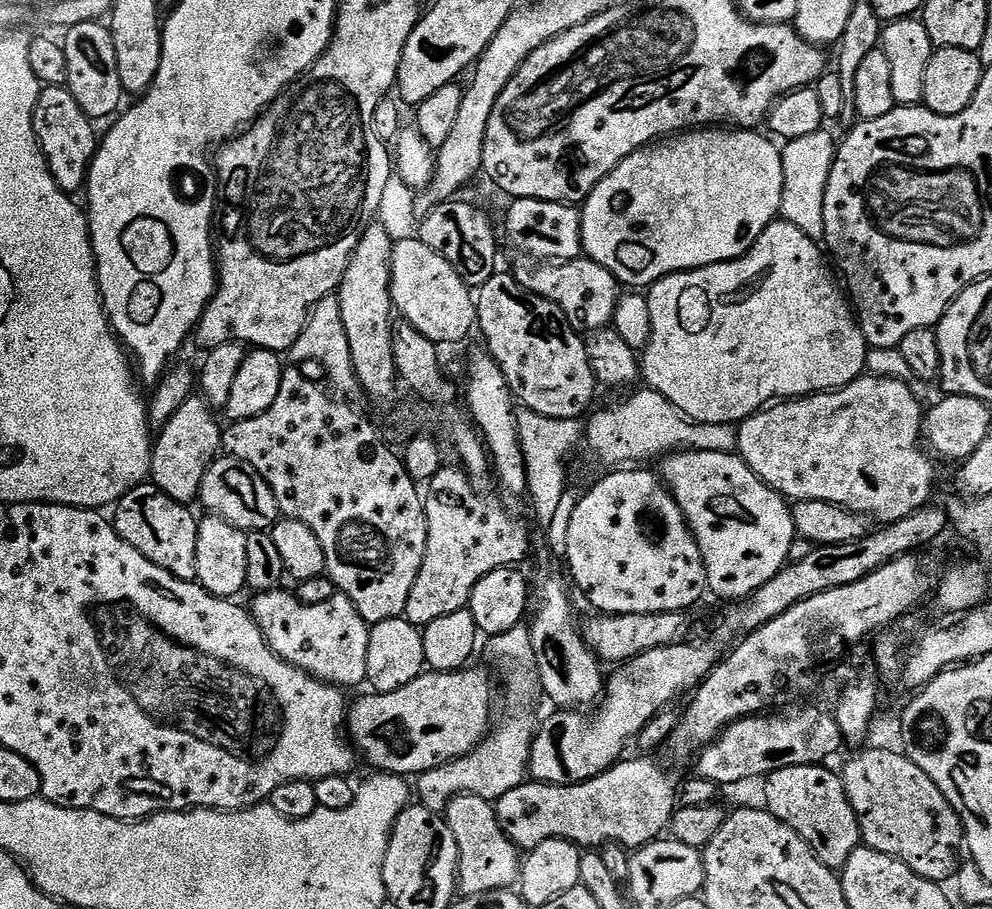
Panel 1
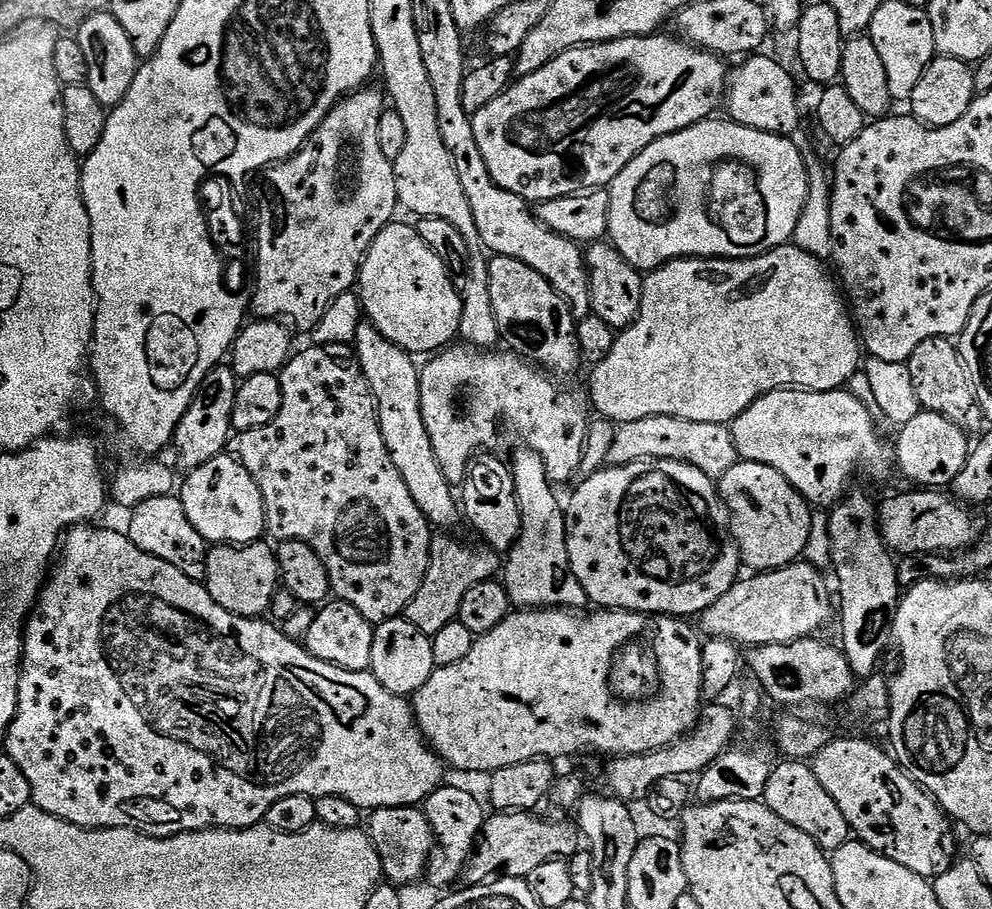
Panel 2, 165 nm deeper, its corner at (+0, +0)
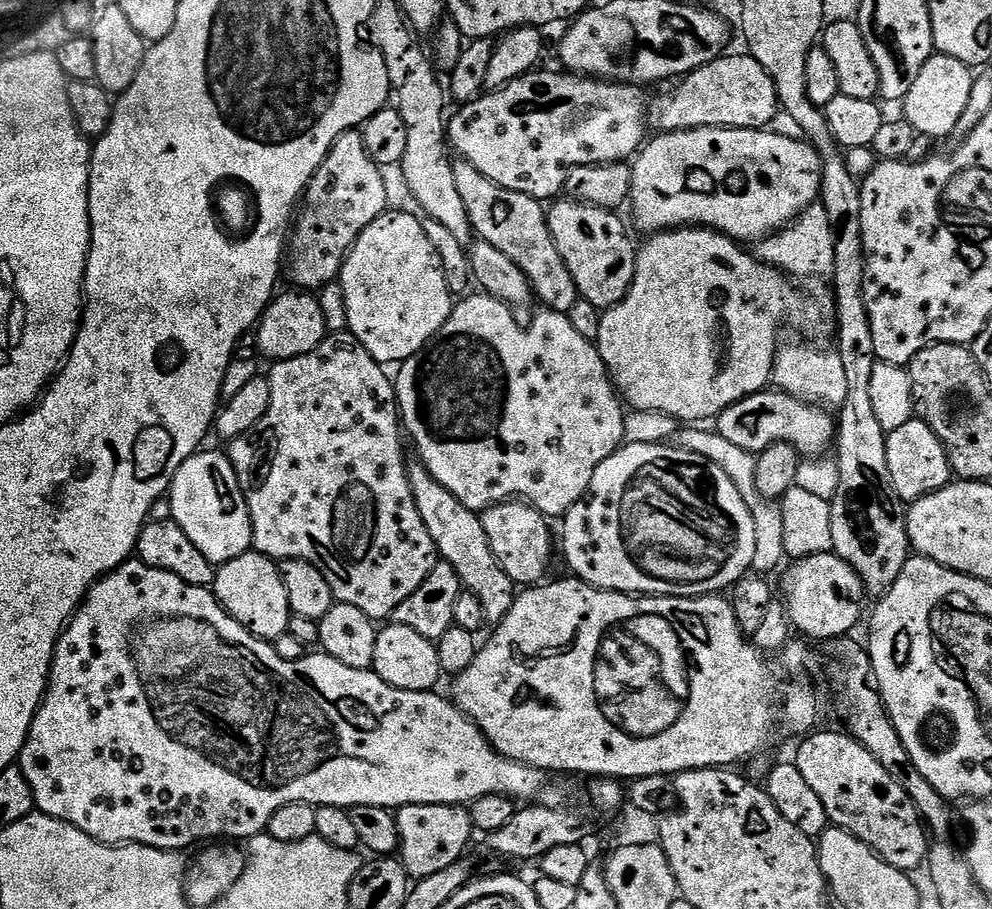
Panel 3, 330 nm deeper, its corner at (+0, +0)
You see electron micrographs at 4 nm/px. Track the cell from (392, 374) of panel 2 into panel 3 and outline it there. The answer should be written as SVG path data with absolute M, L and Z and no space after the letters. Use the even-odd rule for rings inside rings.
M416 462L409 467L410 490L414 494L414 502L418 506L418 514L422 514L422 522L426 530L430 530L430 538L434 538L439 559L445 564L454 566L461 585L478 602L482 602L482 614L489 625L495 626L510 614L510 606L514 606L518 595L517 585L496 564L494 550L490 550L490 538L486 538L486 530L482 530L479 515L471 512L446 486L442 486L424 469L424 465Z

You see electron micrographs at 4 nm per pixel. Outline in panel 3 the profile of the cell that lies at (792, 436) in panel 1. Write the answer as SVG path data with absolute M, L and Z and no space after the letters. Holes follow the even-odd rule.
M765 390L748 396L742 402L730 406L716 417L715 431L722 434L734 446L759 454L775 444L789 444L804 458L820 458L833 447L836 439L836 424L831 411L808 404L779 390ZM832 415L832 416L831 416Z

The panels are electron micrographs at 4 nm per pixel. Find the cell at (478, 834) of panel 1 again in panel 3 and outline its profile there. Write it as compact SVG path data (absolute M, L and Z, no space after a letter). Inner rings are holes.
M407 804L395 809L400 842L398 859L413 881L430 878L438 870L446 870L465 855L465 848L474 837L472 814L467 807L454 804Z

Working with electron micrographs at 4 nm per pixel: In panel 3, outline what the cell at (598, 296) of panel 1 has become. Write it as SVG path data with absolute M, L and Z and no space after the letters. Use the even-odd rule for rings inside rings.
M453 159L452 169L473 233L494 246L494 250L502 250L502 254L506 254L506 258L526 274L533 297L541 300L547 311L565 314L570 311L574 302L580 299L580 291L574 286L574 278L570 278L570 270L566 270L566 262L562 262L562 254L558 254L558 246L550 234L545 205L526 194L518 194L490 182L490 178L478 174L468 160Z

